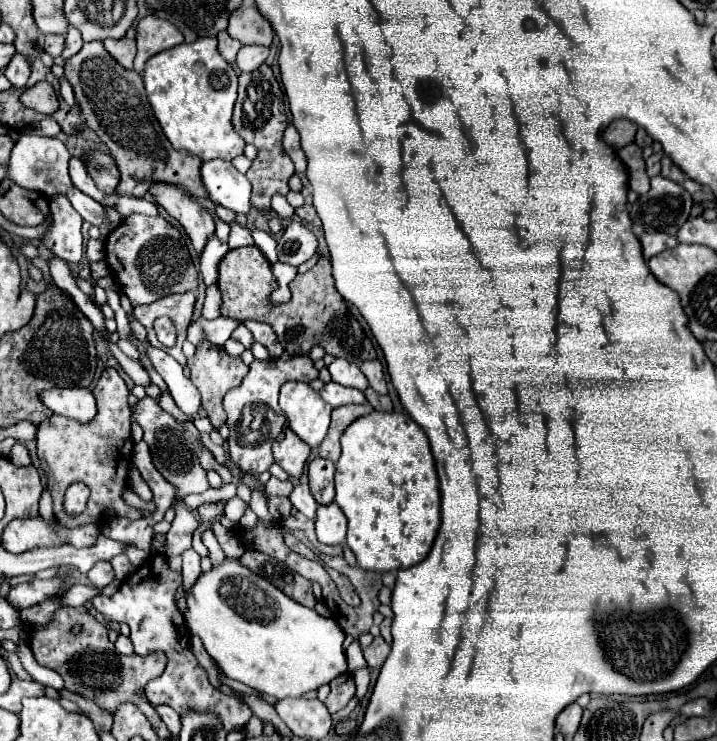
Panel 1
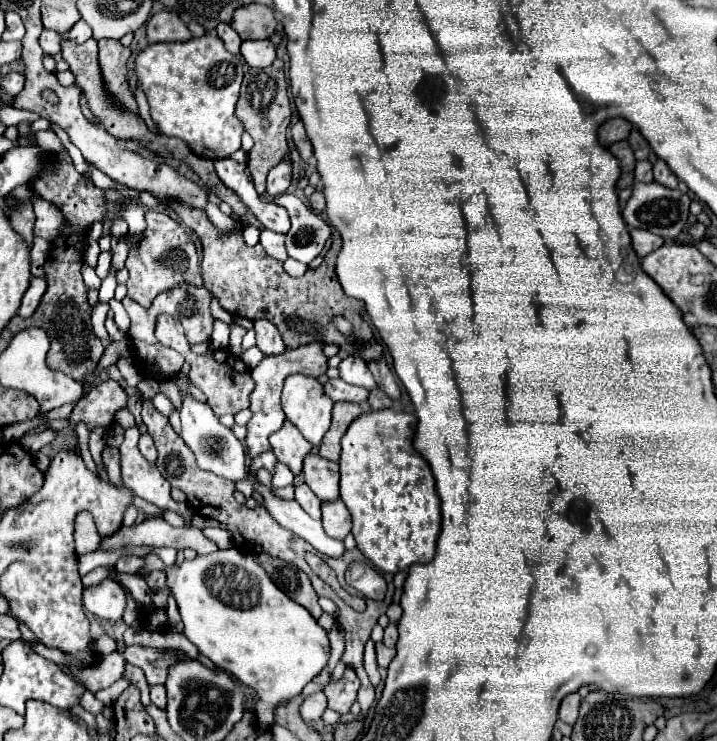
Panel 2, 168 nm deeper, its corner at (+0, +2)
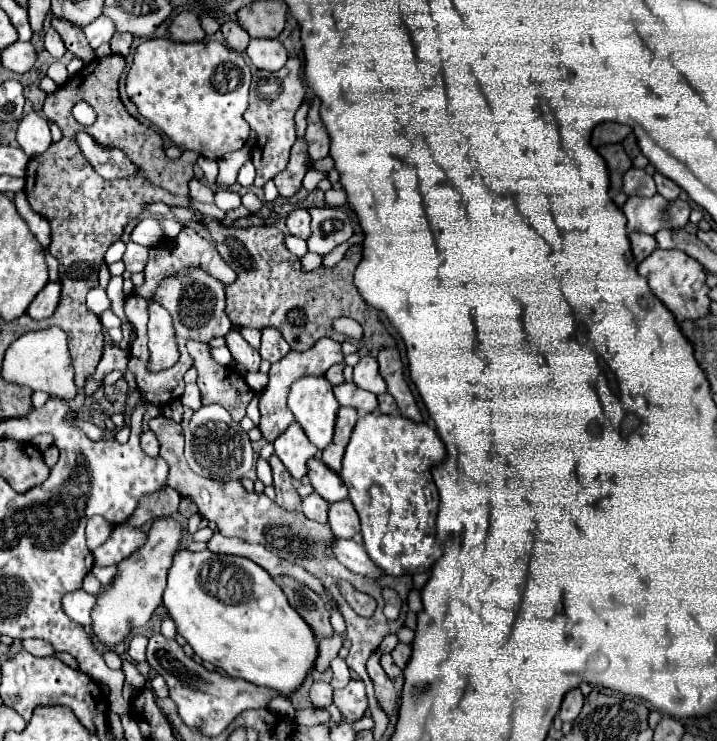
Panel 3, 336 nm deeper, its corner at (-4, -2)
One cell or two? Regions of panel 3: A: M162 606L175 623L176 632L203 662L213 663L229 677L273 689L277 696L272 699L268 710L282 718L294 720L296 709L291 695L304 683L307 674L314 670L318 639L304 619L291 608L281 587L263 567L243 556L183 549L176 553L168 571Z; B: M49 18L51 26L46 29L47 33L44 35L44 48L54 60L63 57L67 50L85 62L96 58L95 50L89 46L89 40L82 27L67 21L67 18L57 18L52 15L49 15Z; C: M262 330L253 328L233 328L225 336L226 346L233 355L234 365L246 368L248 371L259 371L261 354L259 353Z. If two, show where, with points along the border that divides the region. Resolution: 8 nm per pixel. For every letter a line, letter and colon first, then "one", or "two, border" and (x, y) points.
A: one
B: two, border (51, 25), (60, 37), (68, 49)
C: two, border (239, 329), (240, 334), (257, 350)

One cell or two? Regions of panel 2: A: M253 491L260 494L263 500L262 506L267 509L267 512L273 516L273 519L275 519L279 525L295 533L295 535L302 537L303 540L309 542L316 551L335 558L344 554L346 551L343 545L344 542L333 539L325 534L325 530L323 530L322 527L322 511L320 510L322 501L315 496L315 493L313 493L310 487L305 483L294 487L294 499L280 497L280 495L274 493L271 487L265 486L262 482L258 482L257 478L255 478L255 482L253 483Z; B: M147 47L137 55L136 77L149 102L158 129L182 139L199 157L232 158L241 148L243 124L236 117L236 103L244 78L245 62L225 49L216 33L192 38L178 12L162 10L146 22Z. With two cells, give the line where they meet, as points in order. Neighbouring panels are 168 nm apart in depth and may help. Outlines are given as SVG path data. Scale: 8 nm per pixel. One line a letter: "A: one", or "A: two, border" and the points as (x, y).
A: two, border (294, 497), (294, 500), (311, 517), (321, 520)
B: two, border (191, 38), (186, 41), (164, 41), (148, 44)

